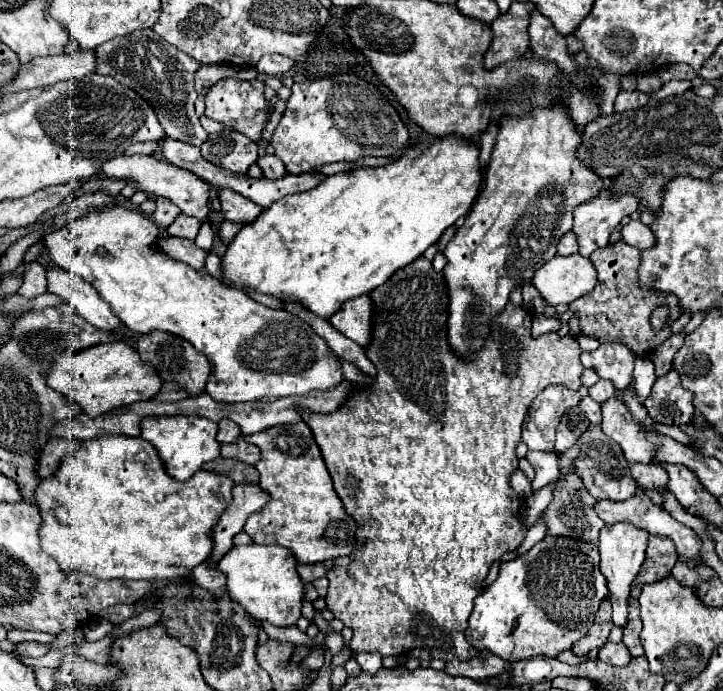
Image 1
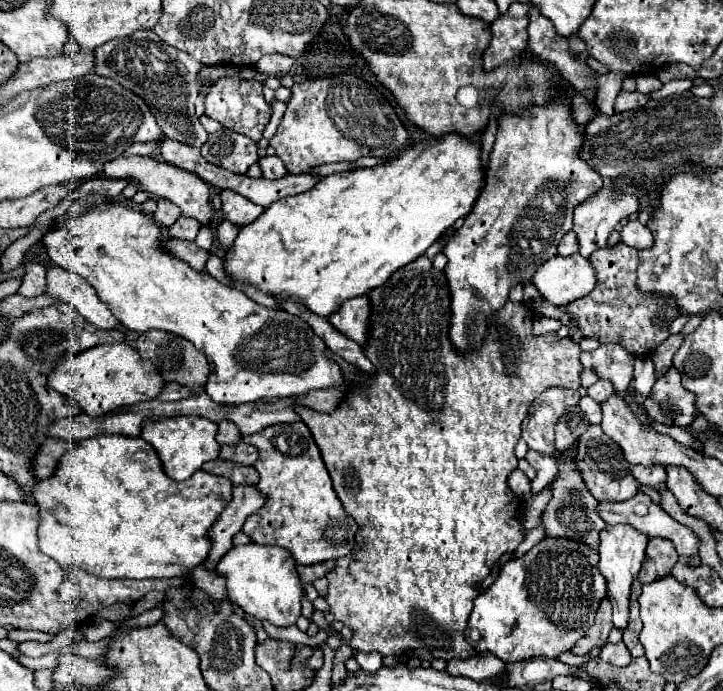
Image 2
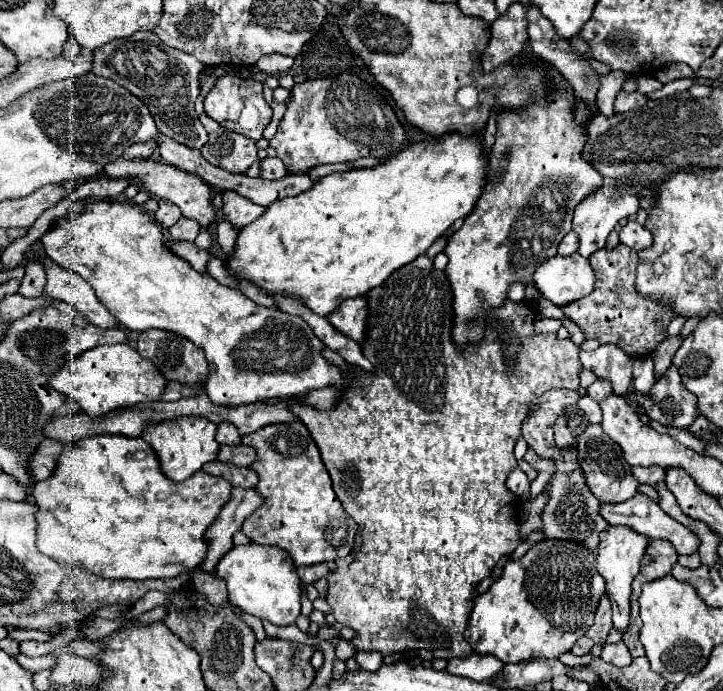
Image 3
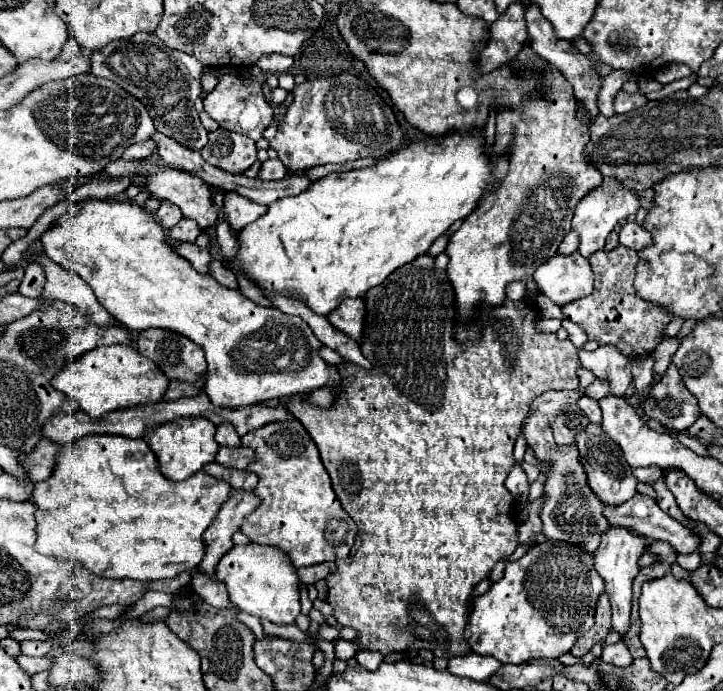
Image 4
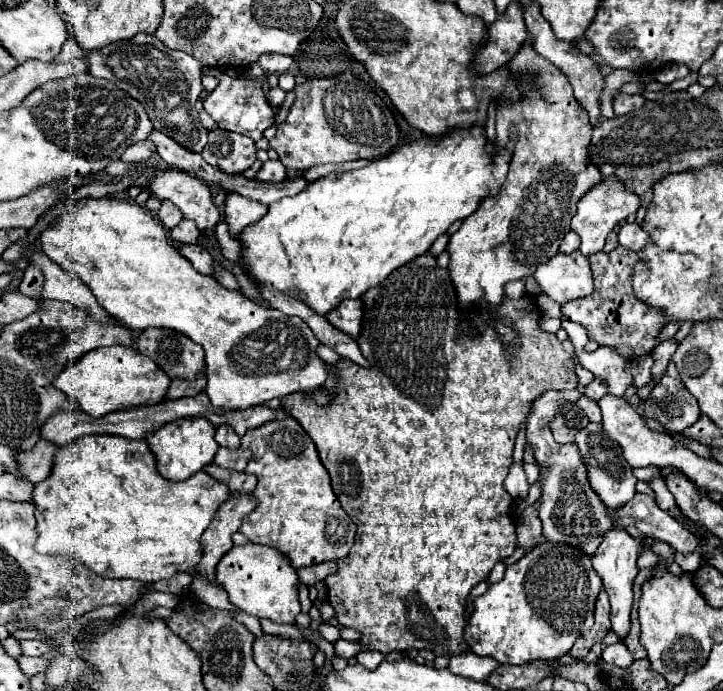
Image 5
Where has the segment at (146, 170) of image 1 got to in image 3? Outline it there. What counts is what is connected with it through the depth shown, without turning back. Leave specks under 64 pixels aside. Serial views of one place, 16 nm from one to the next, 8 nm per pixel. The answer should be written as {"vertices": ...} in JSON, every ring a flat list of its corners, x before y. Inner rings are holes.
{"vertices":[[118,158,118,160,110,162,104,168,104,172,110,178,126,178,126,176,140,178,142,180,142,190,150,192,154,198,166,198,166,200,174,202,182,210,182,216,194,218,200,224,200,228,208,228,216,220,216,208,210,204,210,186,202,178,198,178,190,172,178,170,174,166,158,164,158,162,152,162,152,160,146,160,146,158,134,158,134,160]]}

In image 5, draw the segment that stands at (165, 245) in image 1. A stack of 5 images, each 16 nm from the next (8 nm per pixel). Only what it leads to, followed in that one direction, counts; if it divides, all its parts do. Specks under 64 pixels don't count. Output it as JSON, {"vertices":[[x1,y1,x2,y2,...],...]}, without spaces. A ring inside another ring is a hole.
{"vertices":[[186,244,186,246,180,248,180,254,186,256,186,258,192,262,192,266,194,266,200,274,214,276,214,268,212,268,214,260,212,260,212,256,208,254,206,248,196,246,196,244]]}

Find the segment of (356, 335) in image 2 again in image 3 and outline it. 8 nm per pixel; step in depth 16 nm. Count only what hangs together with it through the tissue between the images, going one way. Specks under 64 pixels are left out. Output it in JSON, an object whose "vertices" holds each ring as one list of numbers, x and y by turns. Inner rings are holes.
{"vertices":[[364,298,344,300,340,304,340,308,336,308,336,312,332,312,332,316,328,316,328,320,336,330,344,332,348,338,352,338,360,344,360,340,364,338,364,320,366,320]]}

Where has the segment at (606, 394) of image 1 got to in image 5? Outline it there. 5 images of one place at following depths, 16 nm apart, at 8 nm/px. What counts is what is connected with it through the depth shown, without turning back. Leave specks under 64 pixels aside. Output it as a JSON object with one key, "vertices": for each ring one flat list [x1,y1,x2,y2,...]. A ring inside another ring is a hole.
{"vertices":[[592,380,586,388,584,388,584,394,592,400,600,400,600,396,606,394,606,388,604,388,604,380]]}

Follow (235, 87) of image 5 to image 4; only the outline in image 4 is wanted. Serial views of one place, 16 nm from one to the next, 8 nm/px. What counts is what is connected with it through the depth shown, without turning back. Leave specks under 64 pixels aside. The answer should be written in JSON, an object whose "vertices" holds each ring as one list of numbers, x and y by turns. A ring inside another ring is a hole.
{"vertices":[[220,76,218,86,204,98,204,110,212,120,218,122,220,128,244,134,252,140,260,140,262,132,272,124,274,112,262,94,262,84,254,78,238,78,238,76]]}

